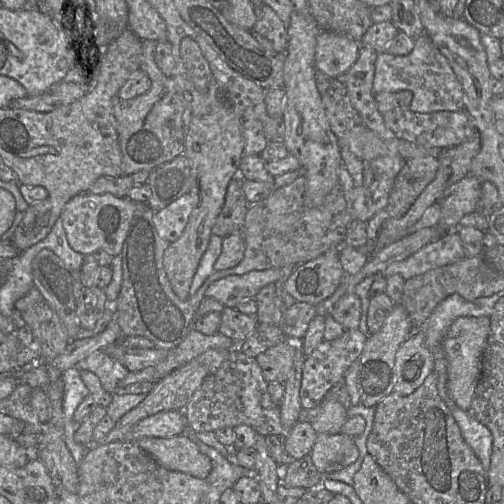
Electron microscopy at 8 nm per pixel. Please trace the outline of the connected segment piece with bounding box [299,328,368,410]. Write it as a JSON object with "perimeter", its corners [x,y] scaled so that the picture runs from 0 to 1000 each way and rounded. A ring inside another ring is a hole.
{"perimeter":[[[710,651],[685,655],[665,675],[641,675],[615,704],[605,708],[593,774],[595,802],[601,812],[613,813],[631,806],[641,796],[647,780],[681,756],[692,728],[712,712],[728,671],[730,667]]]}

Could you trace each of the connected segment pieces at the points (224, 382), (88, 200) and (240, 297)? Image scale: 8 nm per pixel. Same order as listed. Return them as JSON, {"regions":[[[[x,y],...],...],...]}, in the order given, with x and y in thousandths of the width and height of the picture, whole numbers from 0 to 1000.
{"regions":[[[[470,690],[454,694],[437,730],[413,744],[389,772],[365,812],[365,823],[371,845],[389,859],[427,857],[444,847],[486,841],[512,863],[562,867],[556,808],[538,794],[518,730],[506,710],[488,706]]],[[[159,383],[151,389],[147,389],[127,409],[125,419],[119,427],[119,437],[123,438],[123,444],[125,444],[125,450],[127,450],[127,456],[129,456],[129,462],[131,462],[131,468],[133,468],[133,474],[135,474],[135,480],[137,480],[141,492],[147,498],[161,502],[165,506],[183,506],[192,496],[206,496],[214,504],[218,504],[222,510],[240,506],[244,484],[246,484],[248,472],[252,468],[260,438],[268,427],[270,417],[272,417],[272,405],[292,405],[292,403],[270,403],[270,401],[260,399],[258,395],[254,395],[250,391],[238,393],[238,391],[230,391],[230,389],[216,385],[216,383],[194,385],[194,387],[179,385],[179,383]]],[[[558,534],[496,538],[482,546],[456,546],[423,560],[407,579],[407,591],[423,591],[446,609],[468,607],[490,593],[506,593],[510,581],[560,550]]]]}

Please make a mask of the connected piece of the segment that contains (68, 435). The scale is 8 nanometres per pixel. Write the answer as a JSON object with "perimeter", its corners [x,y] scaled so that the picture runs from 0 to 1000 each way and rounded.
{"perimeter":[[[151,728],[131,732],[123,740],[121,752],[127,760],[125,815],[129,877],[137,893],[143,895],[145,909],[155,925],[173,899],[173,887],[147,873],[147,861],[161,843],[147,833],[147,819],[153,808],[179,784],[179,776],[161,752],[159,734]]]}

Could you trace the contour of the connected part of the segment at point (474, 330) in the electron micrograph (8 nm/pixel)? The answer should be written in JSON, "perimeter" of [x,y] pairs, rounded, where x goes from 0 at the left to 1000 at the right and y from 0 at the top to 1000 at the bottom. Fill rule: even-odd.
{"perimeter":[[[966,627],[911,629],[891,649],[877,679],[887,716],[887,772],[903,802],[929,815],[954,748],[954,716],[972,655]]]}

